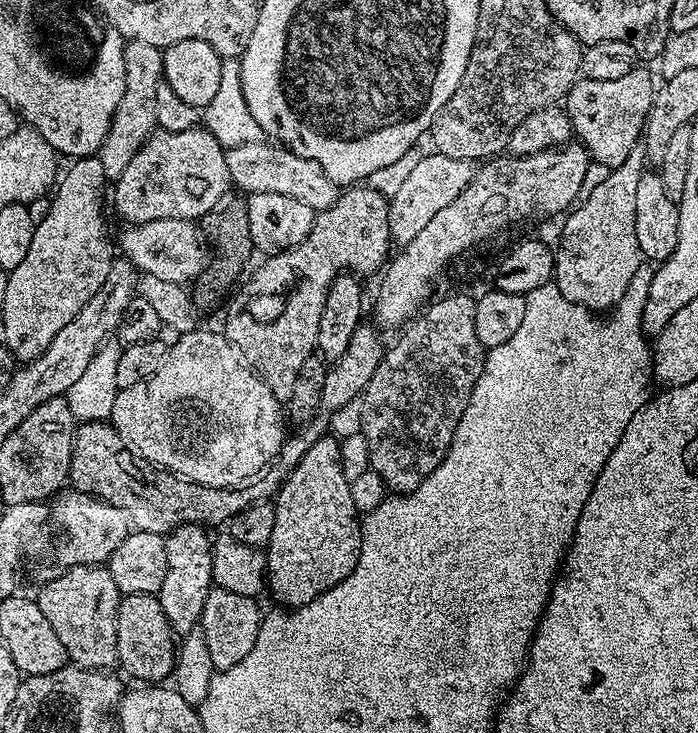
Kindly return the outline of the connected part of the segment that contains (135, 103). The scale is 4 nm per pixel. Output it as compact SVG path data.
M130 40L124 46L124 61L126 62L126 90L122 94L122 102L118 102L118 110L110 122L110 130L98 153L104 179L108 182L114 182L119 178L122 170L130 166L138 150L152 137L153 132L157 131L157 95L164 74L164 53L146 42Z

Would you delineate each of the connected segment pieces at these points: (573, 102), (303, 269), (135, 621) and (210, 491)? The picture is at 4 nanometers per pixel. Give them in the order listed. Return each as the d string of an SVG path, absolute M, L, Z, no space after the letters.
M637 66L622 78L610 82L577 79L566 97L566 111L575 139L584 145L589 157L595 163L606 166L609 170L622 166L630 150L641 143L644 123L650 114L654 83L652 76L644 66Z
M367 186L345 187L343 191L337 195L334 206L330 206L325 212L315 213L312 229L304 241L298 246L286 248L282 252L269 255L267 259L265 259L268 261L253 274L252 281L250 281L249 284L229 302L228 317L224 320L222 331L224 335L227 336L228 341L231 342L242 355L244 355L244 358L248 361L252 371L255 372L256 375L261 376L266 382L266 386L270 386L270 390L276 395L277 400L286 402L291 398L291 395L294 393L294 382L299 376L299 371L302 370L302 364L317 351L316 339L318 338L318 318L322 318L322 306L326 306L326 294L330 290L330 286L336 281L336 277L344 273L359 274L361 277L364 277L370 275L371 272L377 271L376 273L379 273L381 269L387 265L390 259L390 251L388 252L388 247L393 247L394 244L392 231L388 225L389 203L389 197L378 194L378 190L374 190L373 188Z
M130 594L118 606L118 664L136 682L164 682L176 669L178 640L156 594Z
M316 418L296 430L293 436L291 433L280 448L274 466L242 488L202 486L185 480L166 468L145 466L111 423L103 420L86 421L77 427L76 434L72 437L72 465L68 471L70 484L75 491L98 496L107 504L125 512L131 527L141 532L164 536L183 524L224 526L230 518L234 518L234 514L246 510L246 506L257 500L275 497L285 476L294 470L294 466L298 466L298 462L302 462L306 450L310 450L310 446L314 446L314 442L325 435L326 428L321 420Z

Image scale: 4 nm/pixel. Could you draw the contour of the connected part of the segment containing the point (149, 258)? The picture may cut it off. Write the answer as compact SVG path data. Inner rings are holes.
M166 218L145 224L133 224L125 229L120 240L118 236L119 251L121 248L124 251L121 253L143 275L162 278L162 282L178 282L187 285L200 277L210 263L210 255L208 256L210 244L199 223Z

